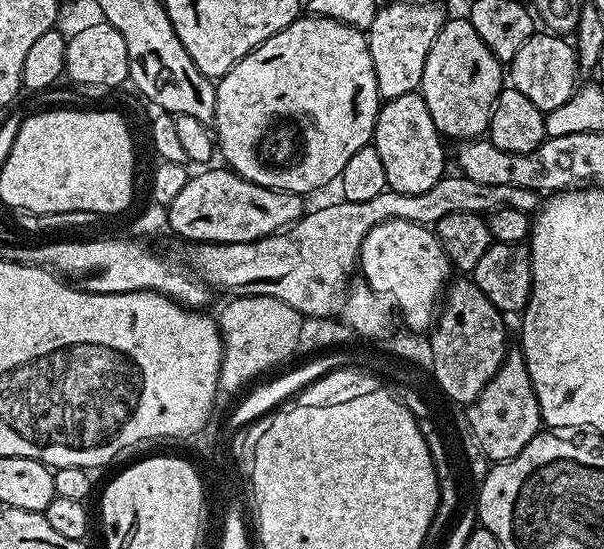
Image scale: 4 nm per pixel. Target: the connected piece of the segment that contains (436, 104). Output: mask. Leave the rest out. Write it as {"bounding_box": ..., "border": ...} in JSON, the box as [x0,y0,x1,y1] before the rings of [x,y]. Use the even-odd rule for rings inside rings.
{"bounding_box":[419,17,503,140],"border":[[[450,17],[443,24],[439,36],[435,36],[435,44],[431,44],[427,52],[427,64],[423,64],[423,80],[419,92],[427,104],[427,112],[431,112],[431,120],[435,120],[435,128],[446,139],[477,140],[489,129],[493,106],[503,89],[501,78],[503,82],[502,63],[489,51],[487,44],[479,40],[479,32],[475,32],[468,17]]]}

